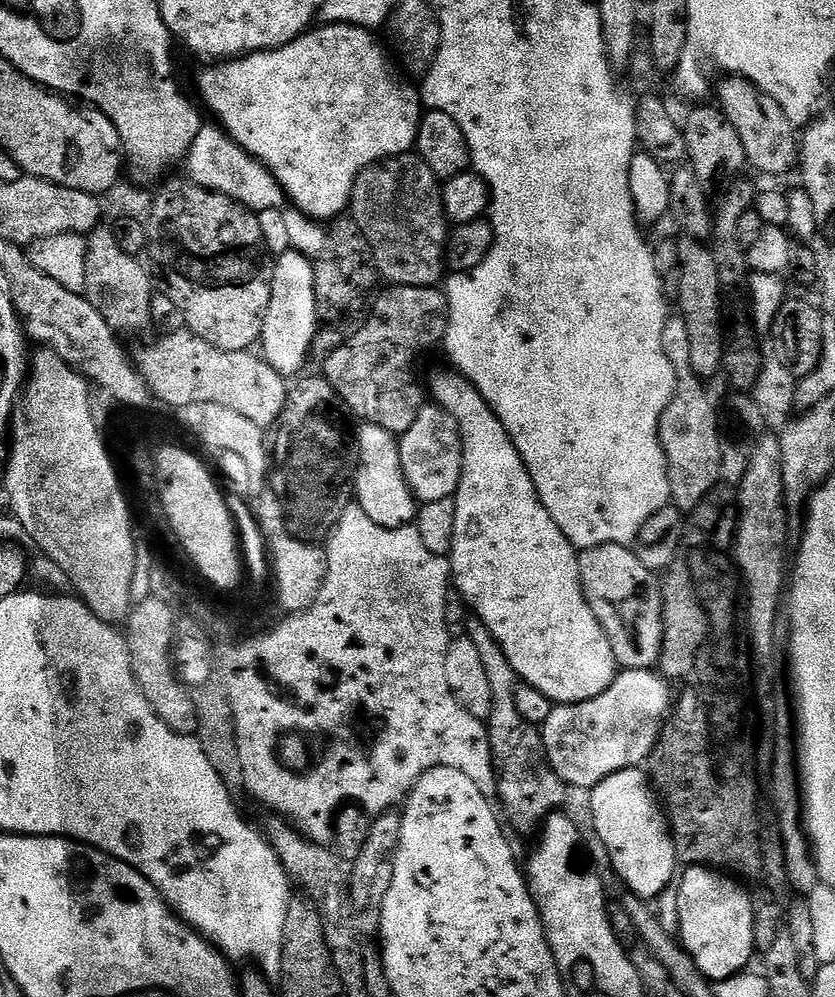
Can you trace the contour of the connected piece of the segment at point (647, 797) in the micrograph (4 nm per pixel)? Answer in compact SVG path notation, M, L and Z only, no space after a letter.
M640 766L623 768L621 772L610 774L602 782L598 782L596 787L591 789L590 796L592 796L592 824L596 827L596 836L604 843L604 848L612 859L612 868L620 875L621 882L629 887L628 890L633 895L641 898L662 895L667 890L672 875L674 880L678 872L676 841L672 838L665 809L650 783L649 773Z

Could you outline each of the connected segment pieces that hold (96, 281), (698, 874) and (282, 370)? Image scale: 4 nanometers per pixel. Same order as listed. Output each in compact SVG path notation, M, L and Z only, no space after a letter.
M111 227L96 228L87 233L86 239L86 286L82 294L90 306L94 306L94 310L98 310L98 314L102 314L102 318L106 318L108 325L118 334L149 331L152 328L154 295L154 280L149 269L144 269L137 257L126 254L126 250L118 246Z
M688 866L683 872L674 901L676 924L680 928L679 943L692 955L698 970L709 981L725 980L745 971L756 952L754 922L757 905L751 894L739 879L720 870Z
M293 248L277 257L273 265L270 306L263 319L260 350L268 365L286 378L293 377L292 374L301 370L320 330L320 303L316 298L314 274L313 261Z

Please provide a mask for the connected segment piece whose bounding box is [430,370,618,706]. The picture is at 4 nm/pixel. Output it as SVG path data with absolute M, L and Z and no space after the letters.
M455 370L447 371L433 374L432 388L430 384L430 396L448 415L456 419L456 425L460 428L460 437L464 447L462 478L454 497L456 502L456 525L454 526L454 546L450 557L452 565L451 583L454 585L455 591L456 588L460 591L461 598L476 611L473 613L487 626L490 634L494 634L494 638L502 646L506 658L510 658L510 666L514 666L517 677L523 683L542 690L542 694L546 694L546 698L550 698L553 705L556 706L577 704L578 702L598 698L598 694L605 692L616 680L618 665L614 658L614 650L610 650L610 638L602 630L598 618L594 618L594 610L590 610L590 606L584 597L584 587L580 581L580 557L577 549L573 548L572 543L566 538L566 534L562 534L562 530L558 530L558 522L554 522L554 518L550 518L550 510L546 510L546 506L542 506L542 502L538 498L538 490L530 478L530 470L526 470L526 462L522 462L510 434L506 434L506 426L502 426L502 422L494 414L494 410L490 410L486 398L482 398L482 394L478 394L478 390L473 384L464 376L461 376L459 372Z

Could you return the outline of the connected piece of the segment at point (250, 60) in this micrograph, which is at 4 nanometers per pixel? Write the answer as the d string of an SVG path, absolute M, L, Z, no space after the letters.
M324 24L323 26L313 27L311 30L304 33L304 35L299 36L298 39L290 41L286 46L282 46L281 48L275 48L274 50L270 50L269 52L252 52L249 56L241 56L235 60L225 60L223 62L216 62L211 65L212 69L209 72L204 72L200 76L200 96L199 99L202 101L204 99L203 107L213 112L214 115L217 116L219 127L223 128L225 132L228 133L229 136L232 137L233 140L236 141L238 146L242 146L246 151L248 151L251 156L255 160L260 161L261 164L267 168L269 174L274 177L274 179L279 182L279 184L284 188L285 197L294 205L299 212L304 213L305 217L309 220L315 220L317 222L325 222L324 220L332 220L335 221L337 218L335 216L340 216L349 211L351 202L352 202L352 191L354 190L354 186L356 185L356 179L362 174L362 170L366 170L372 164L378 164L382 160L387 160L390 156L403 156L405 154L411 153L416 146L416 135L418 134L418 130L420 129L420 122L422 119L422 96L418 91L417 85L416 88L402 75L401 69L397 67L394 63L393 57L390 55L389 49L385 47L383 43L382 45L376 41L377 33L375 31L360 28L356 24Z

